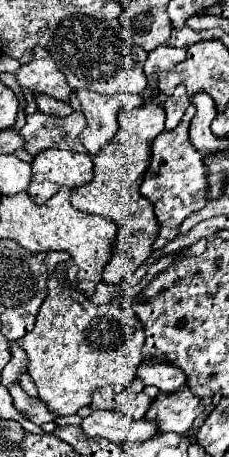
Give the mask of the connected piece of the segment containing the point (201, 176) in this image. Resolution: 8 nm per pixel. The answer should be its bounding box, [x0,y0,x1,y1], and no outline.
[141,105,205,249]

